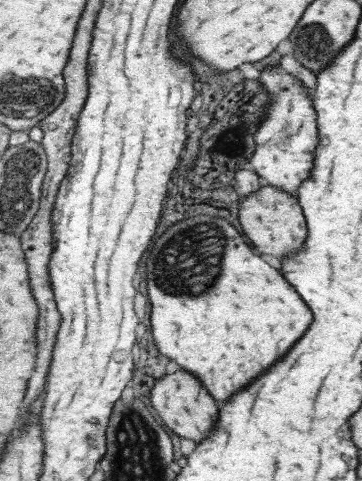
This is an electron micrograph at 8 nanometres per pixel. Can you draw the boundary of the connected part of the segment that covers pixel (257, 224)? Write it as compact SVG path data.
M263 184L257 191L241 197L239 221L244 238L258 248L258 255L272 254L276 258L285 258L301 249L308 231L303 208L299 200L290 193L279 191L278 187Z

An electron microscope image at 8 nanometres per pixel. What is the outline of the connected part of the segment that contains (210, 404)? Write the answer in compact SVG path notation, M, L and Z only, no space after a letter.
M181 369L174 374L164 375L158 380L148 399L150 407L168 430L175 432L178 436L193 440L196 444L212 432L219 413L216 400L206 392L206 388L202 385L199 378Z

